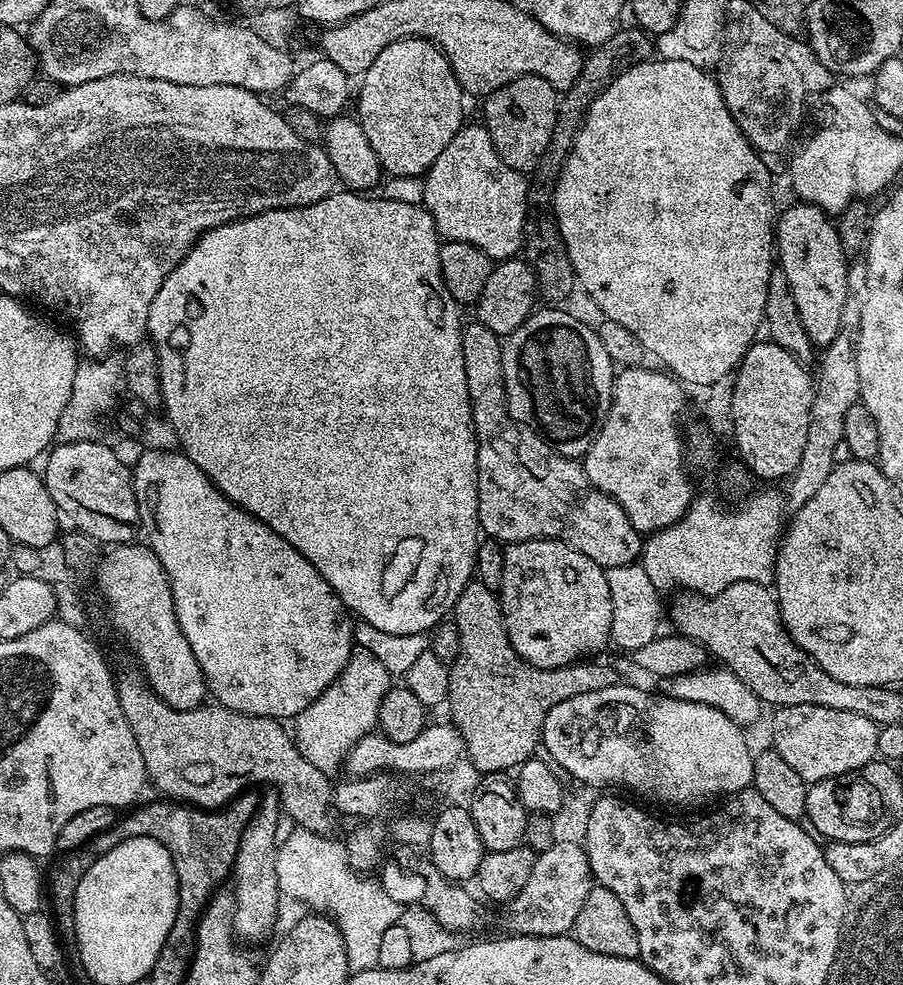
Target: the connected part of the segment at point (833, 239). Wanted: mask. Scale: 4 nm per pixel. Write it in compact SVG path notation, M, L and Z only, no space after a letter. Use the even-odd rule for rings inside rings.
M795 202L784 213L779 213L774 224L774 252L778 257L779 271L786 274L790 282L790 294L794 294L794 306L798 306L798 318L802 318L802 327L817 349L823 350L838 334L842 326L842 306L846 306L846 278L850 267L849 257L842 250L838 230L833 217L822 211L816 204Z

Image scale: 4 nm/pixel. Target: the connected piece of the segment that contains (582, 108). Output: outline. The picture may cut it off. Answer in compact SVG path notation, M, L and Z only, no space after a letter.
M635 26L621 27L606 42L595 45L585 55L584 65L568 92L559 97L556 110L556 125L554 134L550 134L550 146L546 146L546 154L538 162L538 166L531 173L528 185L528 210L527 220L524 226L524 241L522 248L523 259L534 262L536 283L541 297L548 302L564 302L572 292L572 287L577 287L576 272L570 262L570 254L566 254L566 246L562 242L562 234L556 225L556 217L552 215L552 195L554 186L560 177L560 167L566 162L568 152L572 148L572 139L580 128L584 116L588 113L588 107L598 98L598 94L606 85L616 77L618 72L625 72L641 59L640 44L636 39L641 39L642 33Z

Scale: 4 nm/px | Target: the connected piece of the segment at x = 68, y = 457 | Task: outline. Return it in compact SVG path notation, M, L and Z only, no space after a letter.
M99 439L57 443L43 461L44 485L50 490L50 498L54 498L61 517L67 523L69 520L77 533L97 545L127 544L137 539L136 531L139 533L142 528L132 474L118 462L111 446L100 443Z

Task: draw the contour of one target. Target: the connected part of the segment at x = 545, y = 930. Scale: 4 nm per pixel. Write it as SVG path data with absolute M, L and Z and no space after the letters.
M557 839L550 850L539 853L534 862L534 870L514 899L507 901L504 924L507 931L522 936L563 936L571 933L574 918L586 903L586 894L594 887L594 877L590 870L588 853L583 843Z

